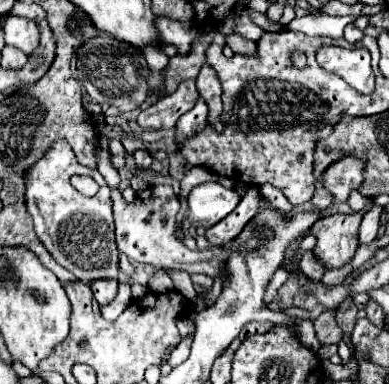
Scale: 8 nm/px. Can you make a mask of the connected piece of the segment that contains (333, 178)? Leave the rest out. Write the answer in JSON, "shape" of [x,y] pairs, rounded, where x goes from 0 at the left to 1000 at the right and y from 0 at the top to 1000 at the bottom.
{"shape":[[[877,411],[846,443],[835,443],[835,490],[856,500],[856,526],[892,526],[897,500],[918,495],[933,469],[938,422],[918,411]]]}

